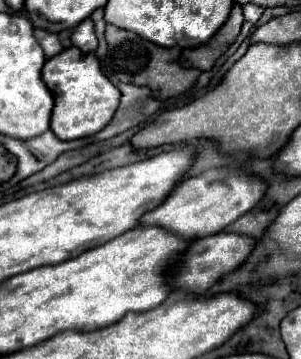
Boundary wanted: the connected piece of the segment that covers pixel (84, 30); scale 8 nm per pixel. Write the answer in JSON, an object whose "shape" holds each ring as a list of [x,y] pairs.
{"shape":[[[87,18],[85,22],[81,22],[81,24],[73,30],[71,40],[73,40],[73,44],[75,44],[77,48],[81,48],[83,52],[95,52],[95,48],[97,48],[97,36],[95,36],[95,28],[93,28],[91,18]]]}

